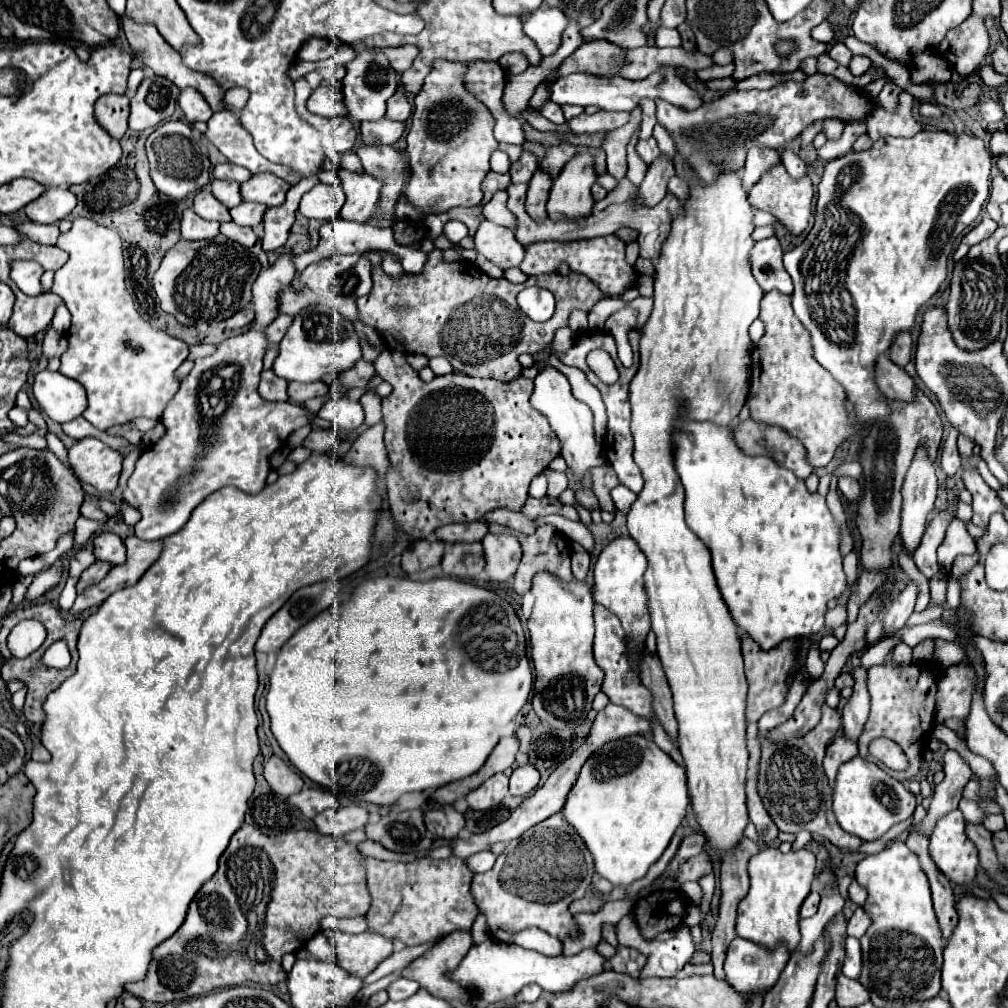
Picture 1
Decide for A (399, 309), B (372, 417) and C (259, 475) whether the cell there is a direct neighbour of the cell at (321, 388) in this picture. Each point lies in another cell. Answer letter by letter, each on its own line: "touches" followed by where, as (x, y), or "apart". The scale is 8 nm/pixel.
A: apart
B: apart
C: touches (295, 402)

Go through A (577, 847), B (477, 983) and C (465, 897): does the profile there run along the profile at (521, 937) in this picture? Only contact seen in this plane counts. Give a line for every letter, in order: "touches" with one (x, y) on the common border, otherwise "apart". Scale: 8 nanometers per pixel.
A: touches (538, 928)
B: touches (534, 950)
C: apart

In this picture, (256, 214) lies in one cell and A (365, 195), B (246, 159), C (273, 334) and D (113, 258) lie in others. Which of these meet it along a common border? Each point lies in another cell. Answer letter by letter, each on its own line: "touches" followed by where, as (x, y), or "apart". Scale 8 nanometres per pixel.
A: apart
B: apart
C: apart
D: apart

